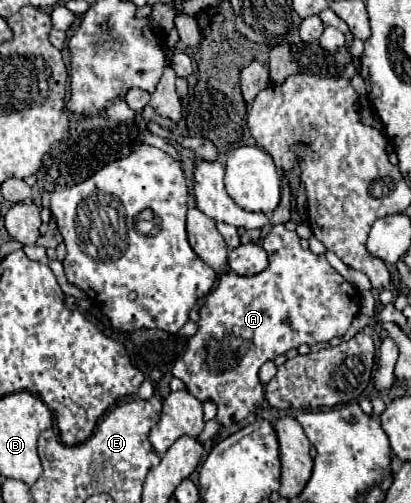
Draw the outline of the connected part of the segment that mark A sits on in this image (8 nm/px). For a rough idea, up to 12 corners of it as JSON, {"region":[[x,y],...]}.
{"region":[[296,232],[226,272],[172,374],[232,426],[258,368],[344,336],[360,292]]}

